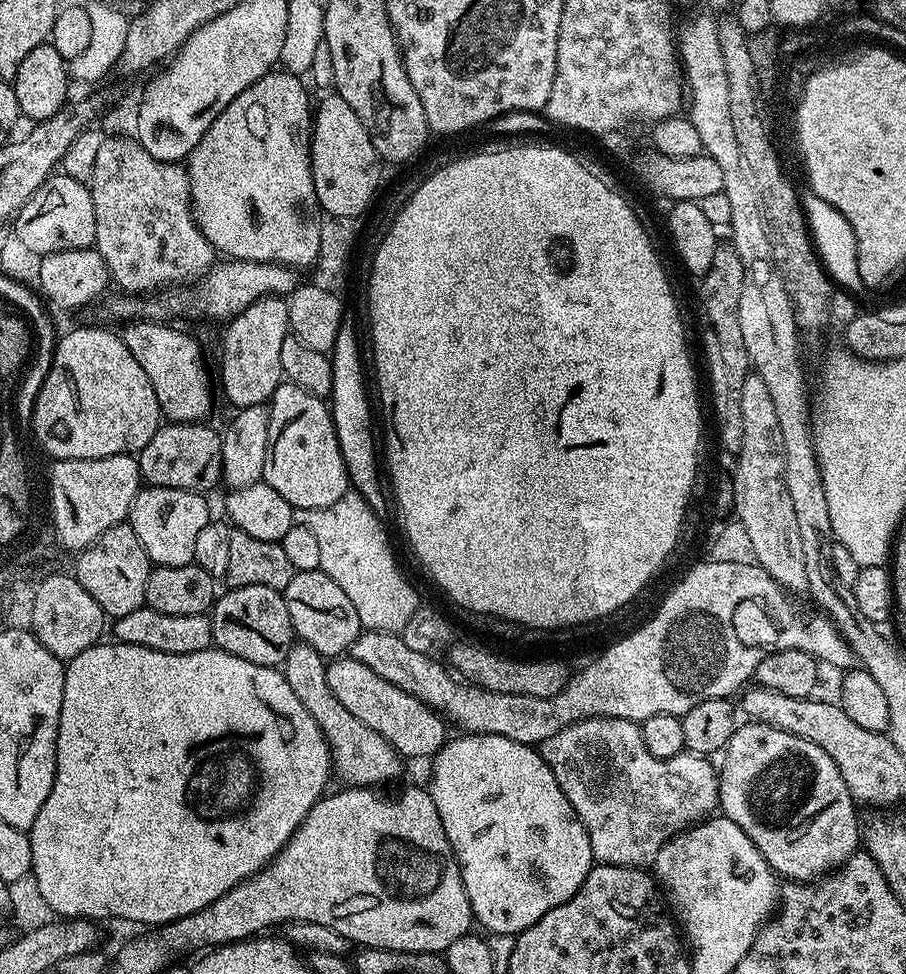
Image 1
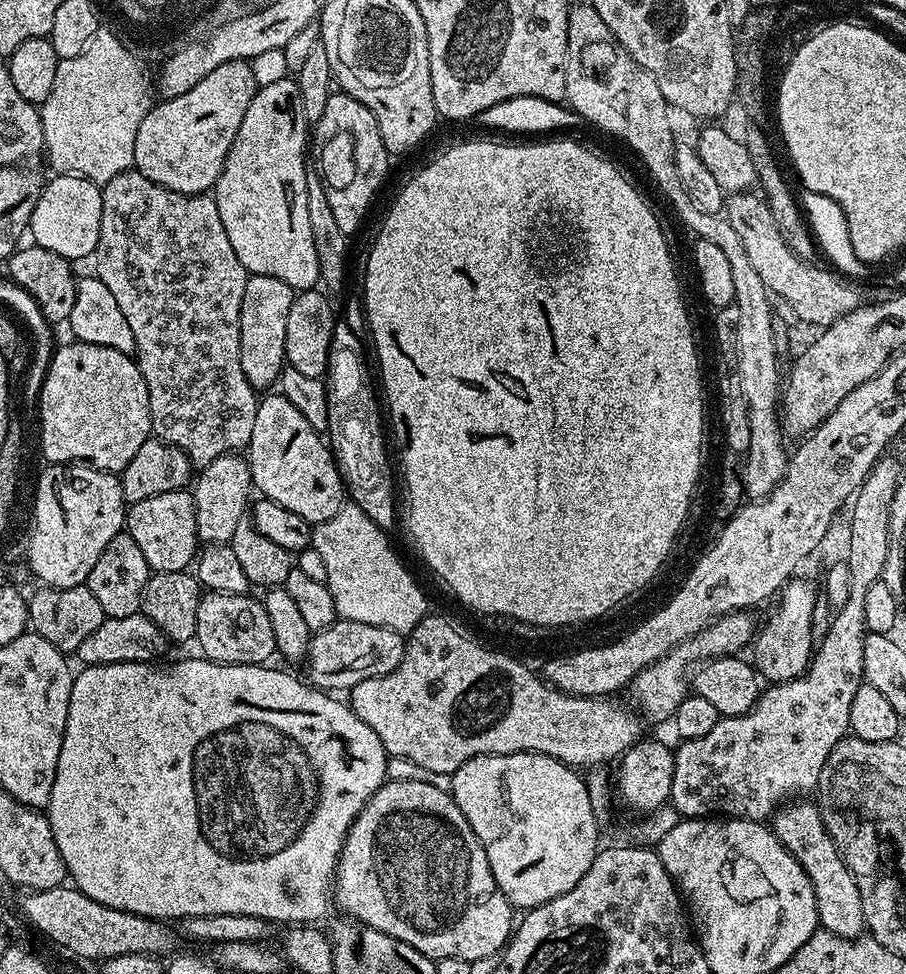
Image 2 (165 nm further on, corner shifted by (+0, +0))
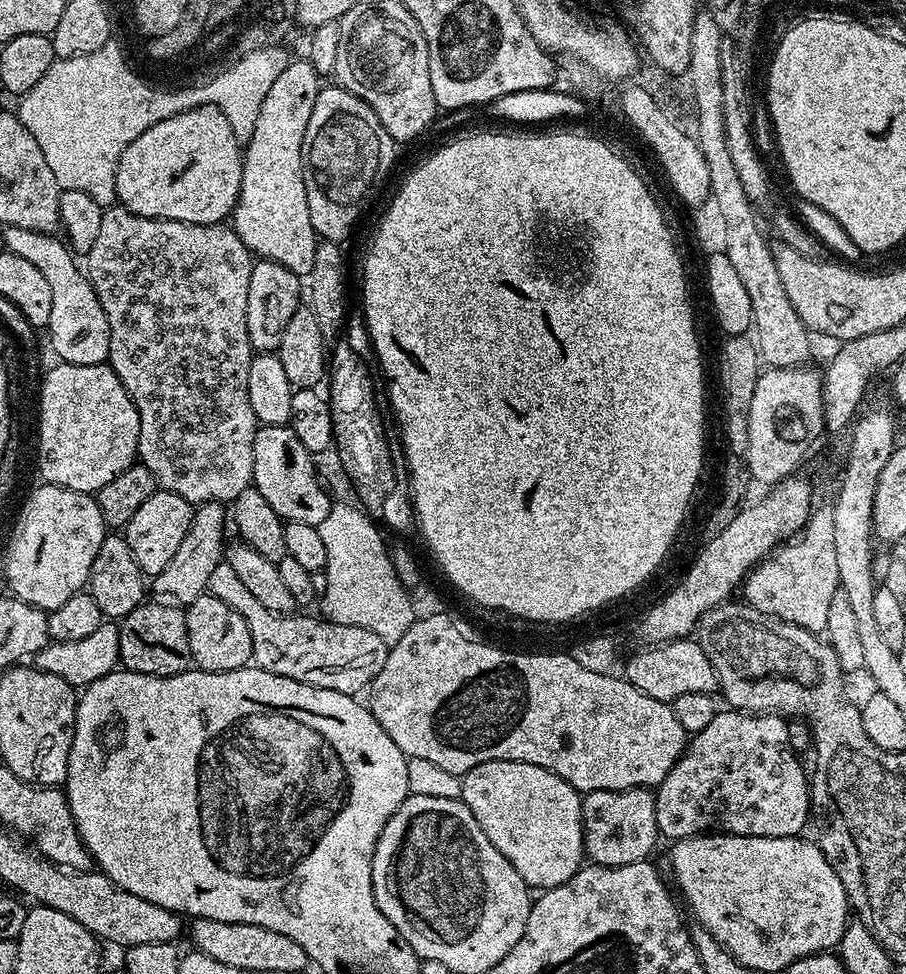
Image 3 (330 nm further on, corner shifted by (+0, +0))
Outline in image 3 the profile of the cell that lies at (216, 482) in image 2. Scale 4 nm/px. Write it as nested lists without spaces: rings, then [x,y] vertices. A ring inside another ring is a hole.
[[[213,502],[210,504],[195,505],[190,530],[184,532],[182,546],[174,553],[174,558],[166,562],[166,570],[155,573],[150,580],[157,597],[167,598],[181,606],[187,606],[205,595],[210,573],[214,566],[218,566],[224,558],[226,539],[224,540],[224,520],[226,524],[226,508],[223,503]]]

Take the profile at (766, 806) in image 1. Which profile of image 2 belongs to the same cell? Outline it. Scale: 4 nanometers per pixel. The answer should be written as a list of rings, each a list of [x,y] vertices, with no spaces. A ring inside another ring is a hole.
[[[796,798],[791,802],[781,803],[770,817],[770,827],[778,842],[782,842],[782,846],[790,850],[802,870],[806,870],[810,886],[814,886],[819,927],[830,934],[851,940],[861,935],[866,928],[862,914],[862,894],[858,894],[852,872],[822,822],[819,807],[813,801],[811,804],[808,798]]]

